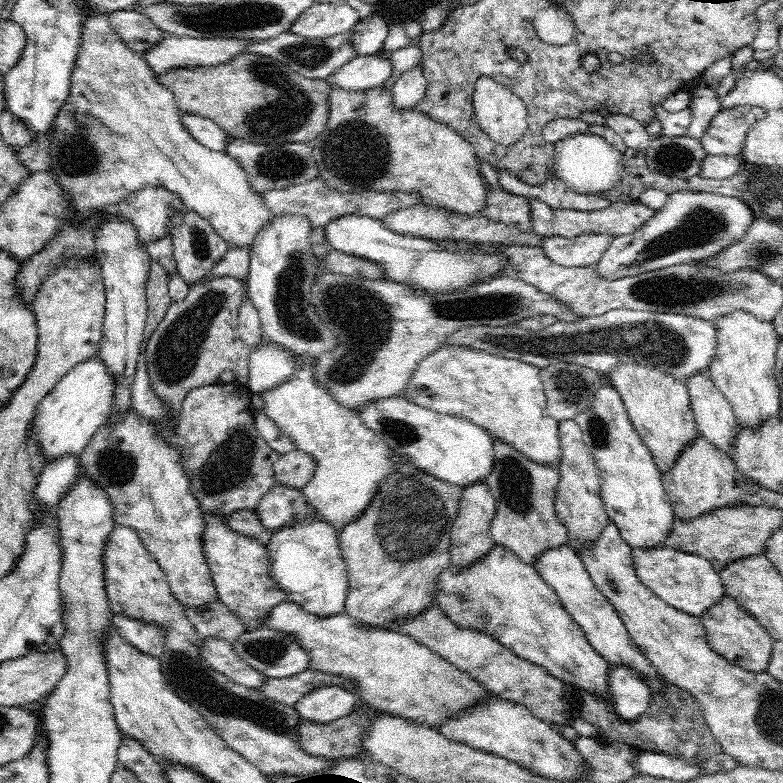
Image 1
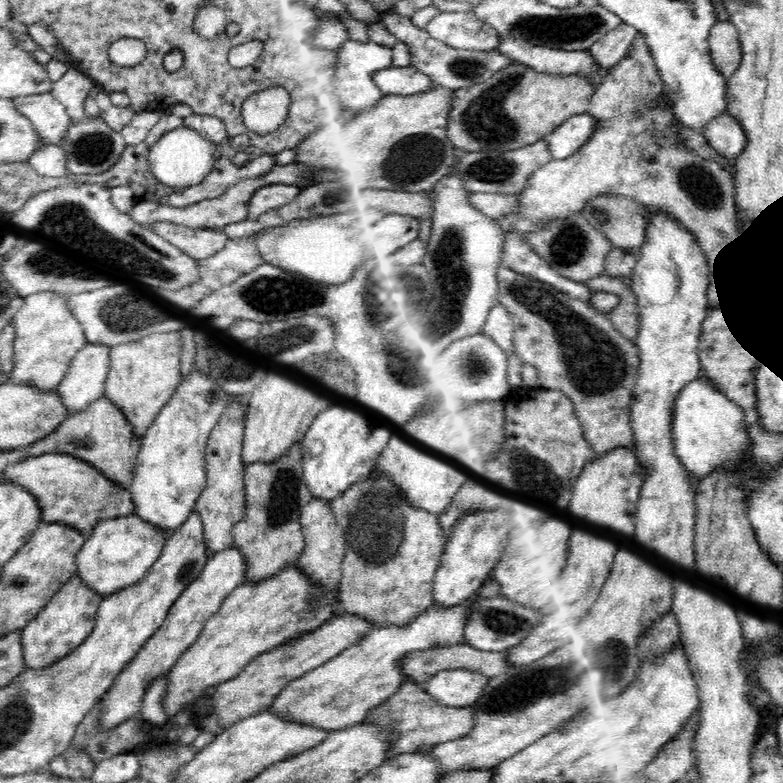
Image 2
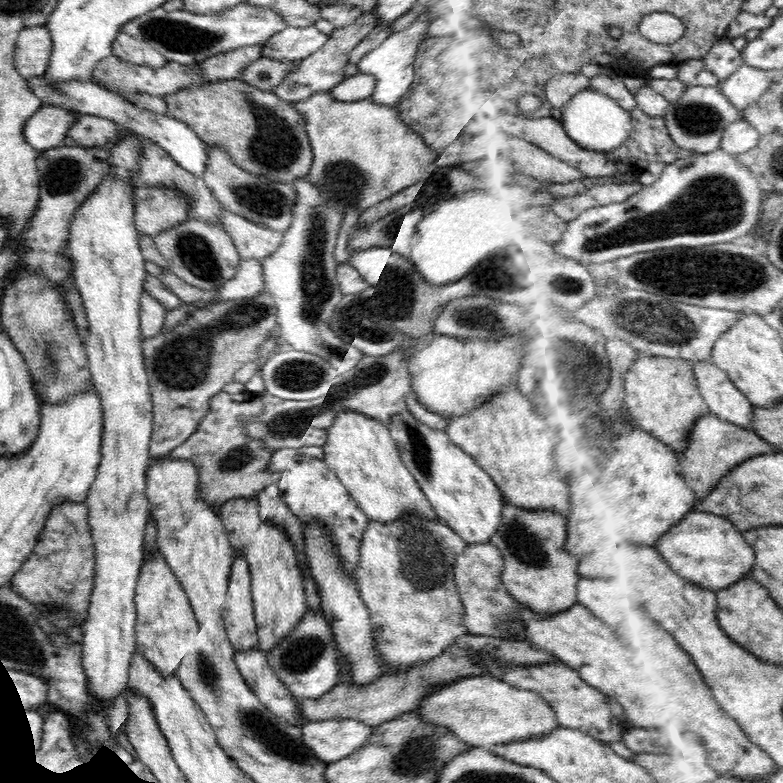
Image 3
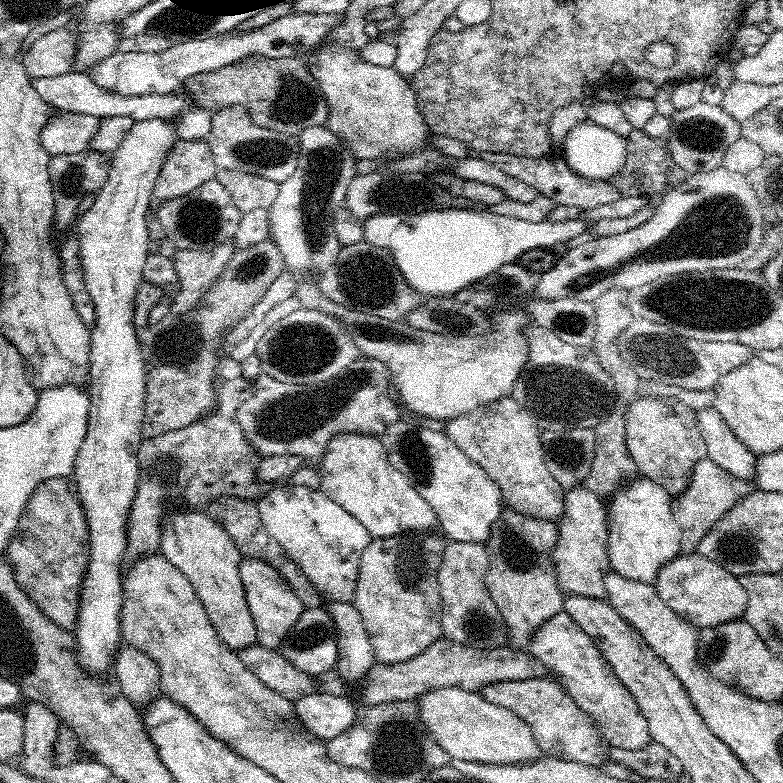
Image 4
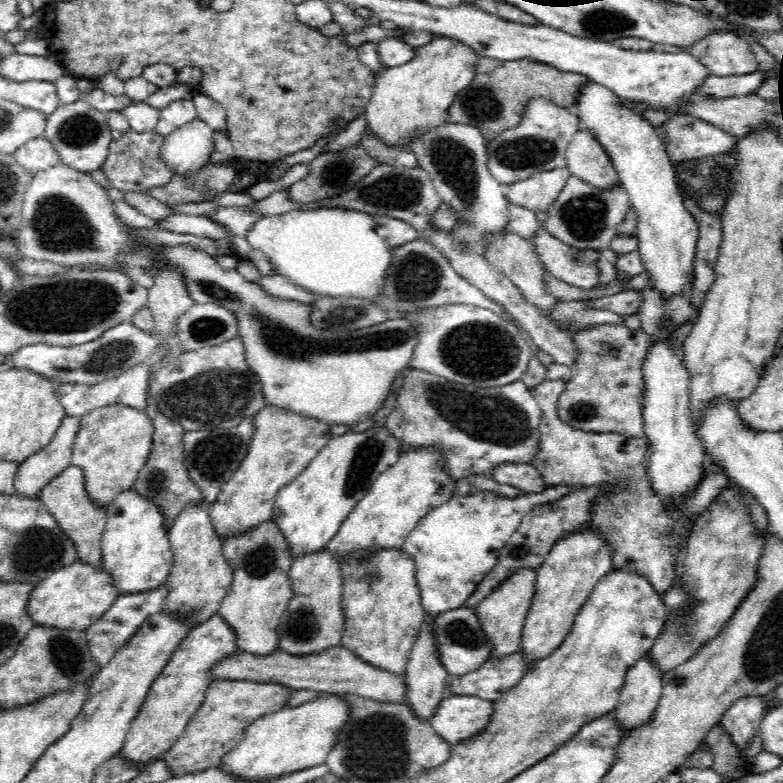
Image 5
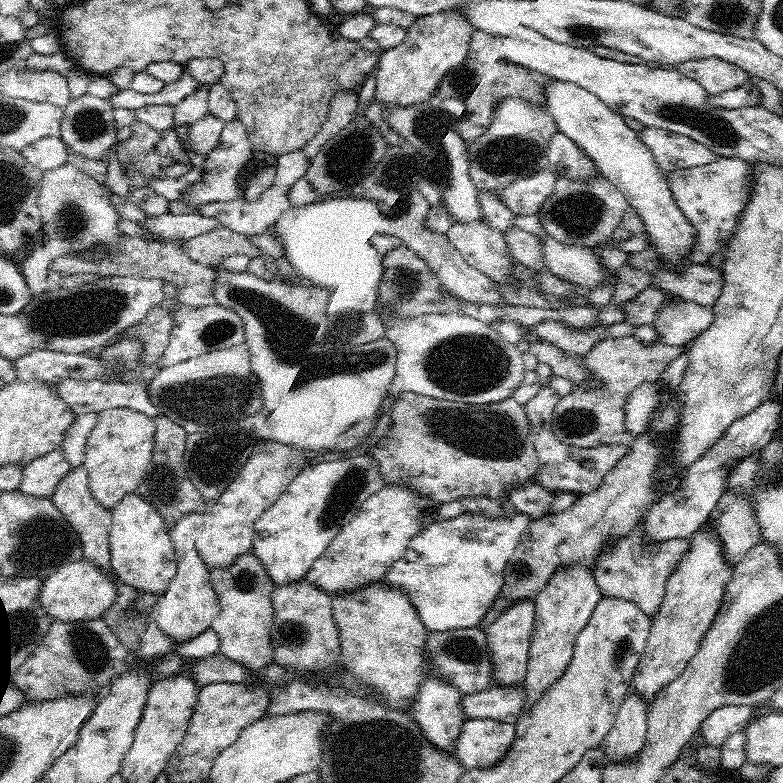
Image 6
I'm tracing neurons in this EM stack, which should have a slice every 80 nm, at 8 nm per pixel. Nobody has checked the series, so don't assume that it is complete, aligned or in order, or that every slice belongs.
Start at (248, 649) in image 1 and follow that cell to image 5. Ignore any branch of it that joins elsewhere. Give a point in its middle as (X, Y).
(462, 646)

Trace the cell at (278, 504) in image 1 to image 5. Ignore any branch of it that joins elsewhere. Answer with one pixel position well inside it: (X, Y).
(454, 545)

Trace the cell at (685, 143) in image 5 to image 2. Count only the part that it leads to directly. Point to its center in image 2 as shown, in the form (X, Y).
(726, 137)

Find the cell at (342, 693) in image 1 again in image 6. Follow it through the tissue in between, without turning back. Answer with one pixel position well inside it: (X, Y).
(481, 743)

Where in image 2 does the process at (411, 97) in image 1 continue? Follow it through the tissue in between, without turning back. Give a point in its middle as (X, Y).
(357, 60)

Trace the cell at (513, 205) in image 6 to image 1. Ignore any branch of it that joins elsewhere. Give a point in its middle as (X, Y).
(312, 200)

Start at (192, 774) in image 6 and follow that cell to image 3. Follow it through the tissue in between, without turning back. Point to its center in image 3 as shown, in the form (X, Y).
(574, 703)

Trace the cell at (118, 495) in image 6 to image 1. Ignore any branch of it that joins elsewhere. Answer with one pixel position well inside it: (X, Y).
(660, 412)

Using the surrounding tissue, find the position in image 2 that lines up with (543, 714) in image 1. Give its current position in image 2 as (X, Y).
(236, 716)

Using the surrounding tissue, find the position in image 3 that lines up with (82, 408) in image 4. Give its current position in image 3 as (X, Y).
(92, 435)

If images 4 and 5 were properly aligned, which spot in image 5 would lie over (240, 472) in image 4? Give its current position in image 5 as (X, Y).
(542, 472)

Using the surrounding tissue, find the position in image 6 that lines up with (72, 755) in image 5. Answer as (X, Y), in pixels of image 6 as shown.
(86, 764)

